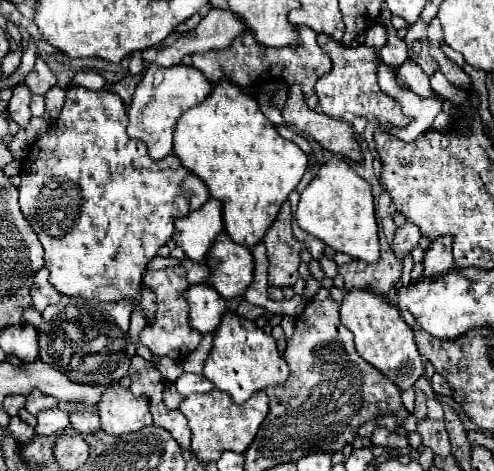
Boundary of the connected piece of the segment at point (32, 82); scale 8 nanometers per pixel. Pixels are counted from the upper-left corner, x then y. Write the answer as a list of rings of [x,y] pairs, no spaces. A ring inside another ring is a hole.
[[[36,55],[36,65],[34,69],[26,75],[24,83],[32,89],[32,93],[40,93],[44,95],[50,87],[56,85],[56,75],[50,71],[48,63],[44,61],[42,55]]]

